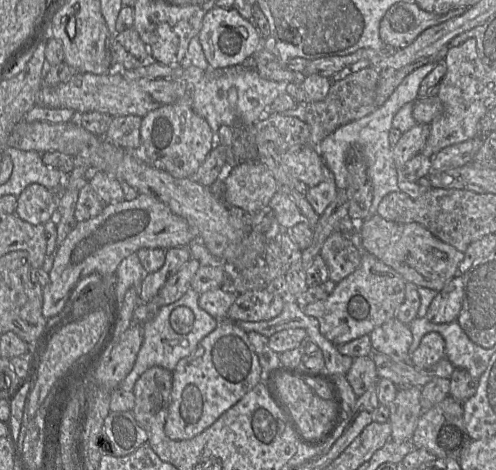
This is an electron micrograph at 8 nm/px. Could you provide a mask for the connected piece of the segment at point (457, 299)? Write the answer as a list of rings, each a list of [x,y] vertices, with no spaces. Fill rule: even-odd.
[[[457,274],[433,299],[426,317],[435,324],[451,323],[459,317],[463,305],[464,283]]]

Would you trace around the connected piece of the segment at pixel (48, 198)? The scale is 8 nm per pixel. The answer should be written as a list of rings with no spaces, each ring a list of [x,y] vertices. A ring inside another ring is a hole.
[[[41,184],[28,185],[17,197],[15,214],[33,225],[56,217],[57,193]]]

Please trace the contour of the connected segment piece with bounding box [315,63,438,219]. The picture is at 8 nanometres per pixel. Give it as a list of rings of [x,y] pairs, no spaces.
[[[428,63],[415,69],[402,81],[382,106],[377,107],[375,111],[361,119],[339,127],[315,149],[327,167],[334,173],[338,190],[345,190],[348,184],[348,171],[346,167],[346,153],[348,149],[356,146],[362,150],[367,161],[368,175],[373,187],[373,199],[366,219],[378,214],[379,204],[386,195],[400,190],[393,147],[389,141],[389,134],[393,128],[393,118],[402,106],[417,100],[422,81],[435,69],[437,64]]]

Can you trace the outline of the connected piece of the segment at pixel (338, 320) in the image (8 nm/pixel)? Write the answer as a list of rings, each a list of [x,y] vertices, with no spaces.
[[[371,253],[361,255],[361,264],[349,276],[338,282],[324,300],[316,301],[301,311],[319,322],[321,334],[334,345],[342,345],[370,333],[389,319],[405,300],[406,280],[392,267]]]

